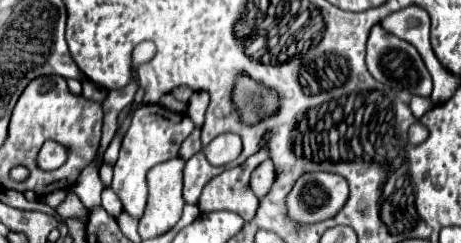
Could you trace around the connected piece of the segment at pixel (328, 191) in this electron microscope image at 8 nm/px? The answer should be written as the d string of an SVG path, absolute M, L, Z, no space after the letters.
M315 171L303 173L287 195L289 219L295 223L317 223L333 217L347 201L349 187L341 175Z

